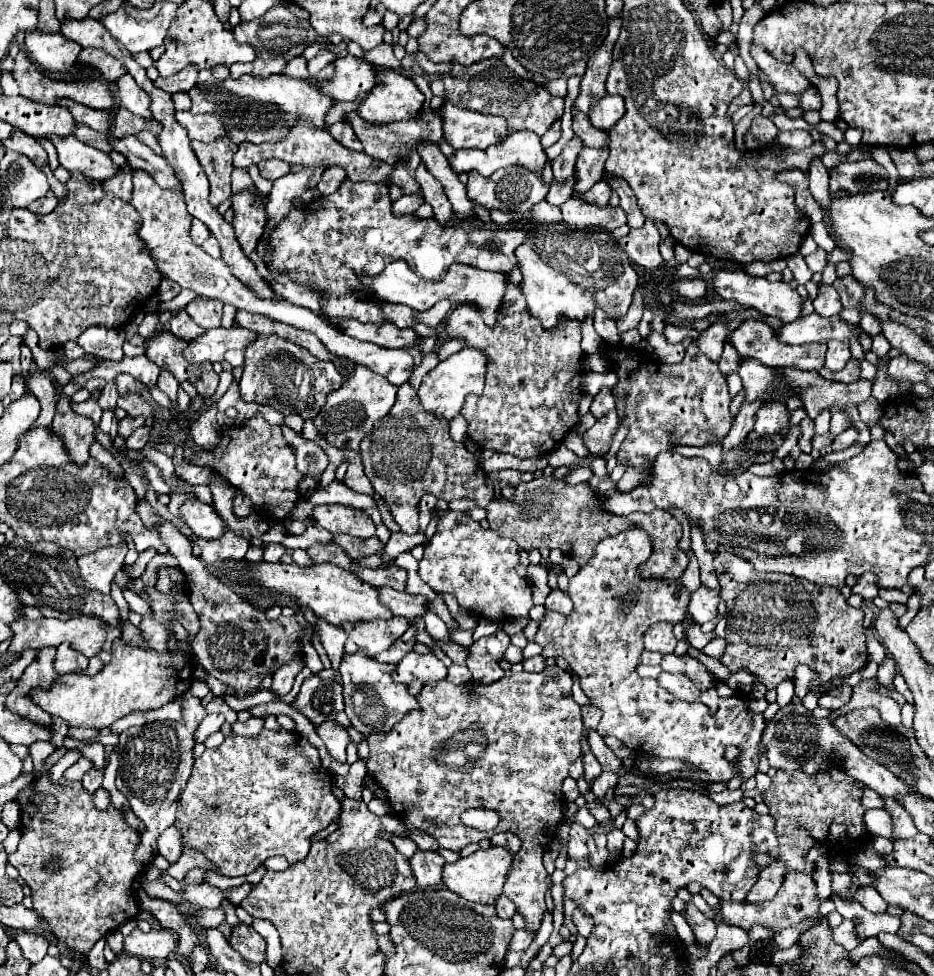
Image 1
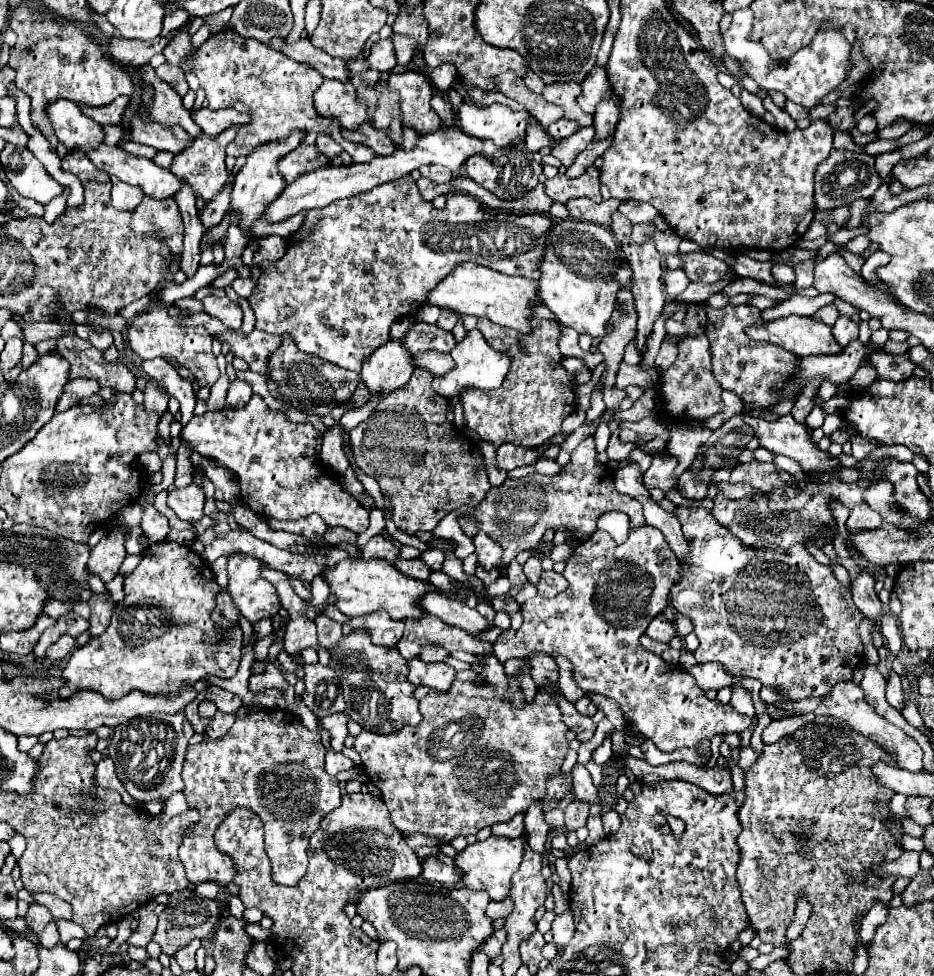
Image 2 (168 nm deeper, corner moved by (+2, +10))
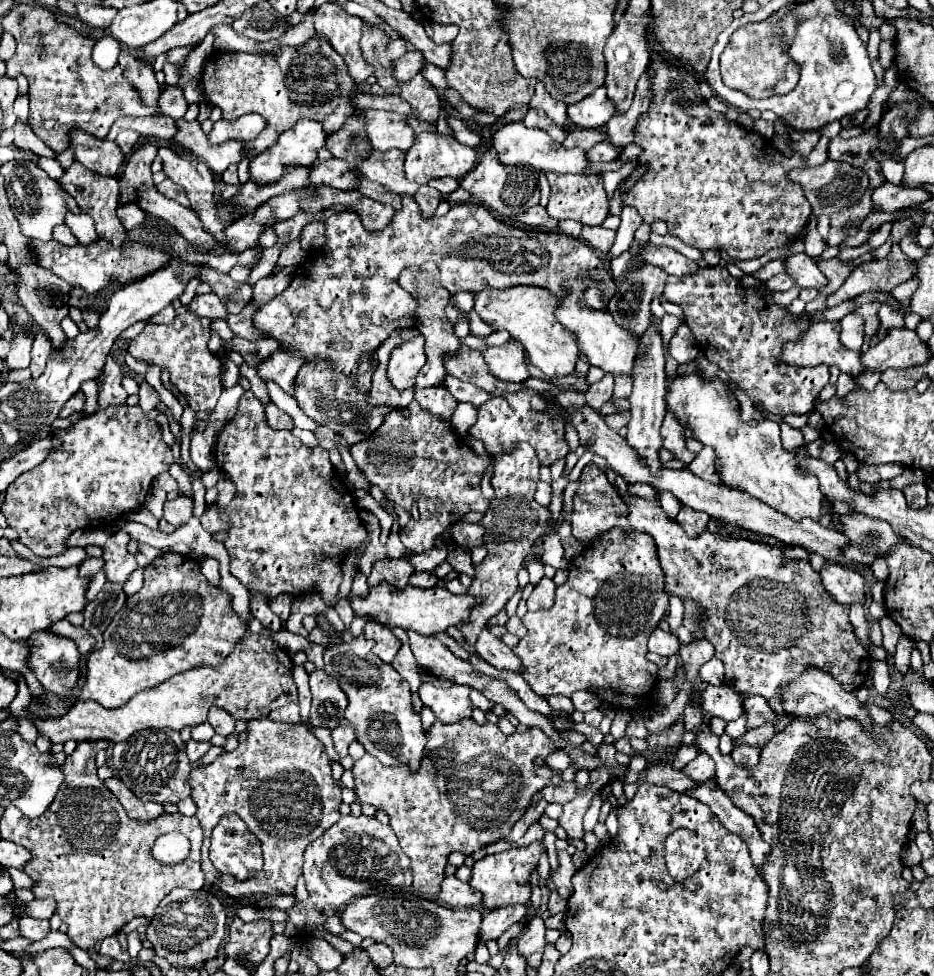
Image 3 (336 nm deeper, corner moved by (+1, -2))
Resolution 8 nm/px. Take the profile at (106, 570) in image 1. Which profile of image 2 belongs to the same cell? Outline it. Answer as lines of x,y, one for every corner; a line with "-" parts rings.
120,527
120,531
110,531
100,539
96,547
90,549
90,559
88,559
88,571
98,575
104,583
110,583
118,571
122,561
126,559
126,549
124,549
124,535
126,531

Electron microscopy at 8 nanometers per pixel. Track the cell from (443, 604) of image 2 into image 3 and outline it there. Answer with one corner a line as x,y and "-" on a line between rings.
487,627
481,631
475,649
485,661
495,665
497,669
517,671
517,667
521,667
521,663
517,661
517,655
513,655
513,651
507,645
503,645
503,641
495,637

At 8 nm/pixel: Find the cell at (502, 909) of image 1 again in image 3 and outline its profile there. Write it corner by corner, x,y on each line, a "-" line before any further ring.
513,905
505,909
497,909
491,913
485,913
481,923
481,939
499,939
513,923
521,921
525,915
525,905

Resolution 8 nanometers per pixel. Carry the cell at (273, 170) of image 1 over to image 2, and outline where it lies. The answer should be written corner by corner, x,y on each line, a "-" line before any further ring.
300,145
298,149
290,151
286,157
282,157
278,161
280,173
284,175
286,183
292,183
300,175
304,175
308,171
316,171
326,165
330,165
330,159
324,157
316,145

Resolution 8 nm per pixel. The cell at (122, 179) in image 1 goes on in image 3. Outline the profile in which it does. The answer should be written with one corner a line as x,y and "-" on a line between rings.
123,203
123,205
119,205
117,207
117,217
121,219
125,229
137,227
137,225
141,225
147,219
145,211
141,207
137,207
137,203

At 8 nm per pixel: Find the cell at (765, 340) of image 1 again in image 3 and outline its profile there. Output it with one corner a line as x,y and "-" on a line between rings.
821,321
803,331
799,335
799,341
785,341
781,361
795,367
837,365
841,373
849,373
853,377
861,373
859,353
845,347
841,349
837,321

